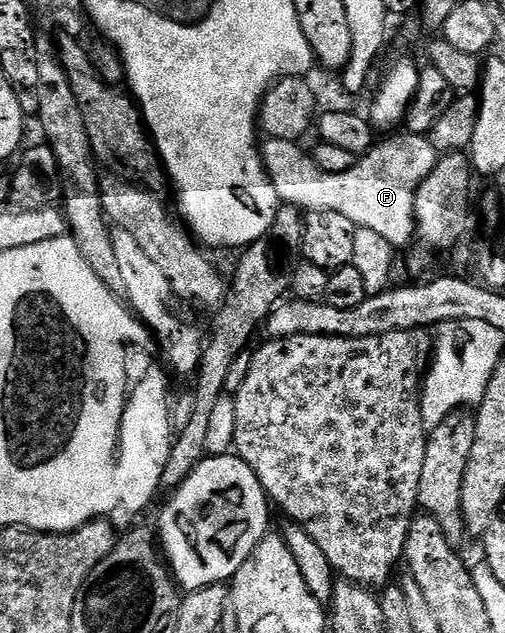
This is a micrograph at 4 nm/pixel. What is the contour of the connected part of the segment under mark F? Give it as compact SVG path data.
M399 133L389 136L389 141L381 140L373 144L372 148L357 160L356 165L350 167L350 171L341 173L323 173L316 165L315 159L299 149L301 146L297 142L268 139L262 145L266 172L272 178L272 186L280 196L281 202L294 205L301 211L339 211L357 227L370 228L378 232L393 247L408 245L416 237L416 188L420 186L422 179L426 179L426 175L430 175L430 171L434 171L438 151L427 136Z

